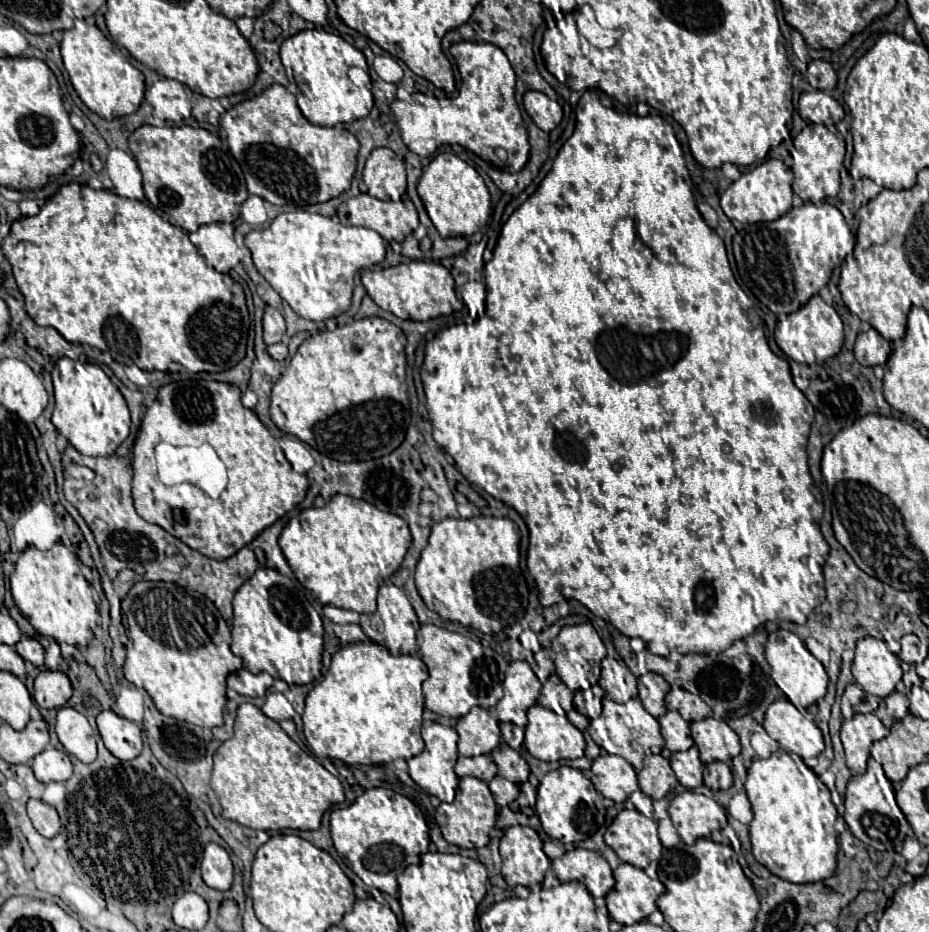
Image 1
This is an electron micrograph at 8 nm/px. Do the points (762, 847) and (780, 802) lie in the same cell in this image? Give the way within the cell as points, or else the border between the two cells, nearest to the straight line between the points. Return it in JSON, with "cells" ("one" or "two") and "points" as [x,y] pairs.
{"cells":"one","points":[[763,839]]}

